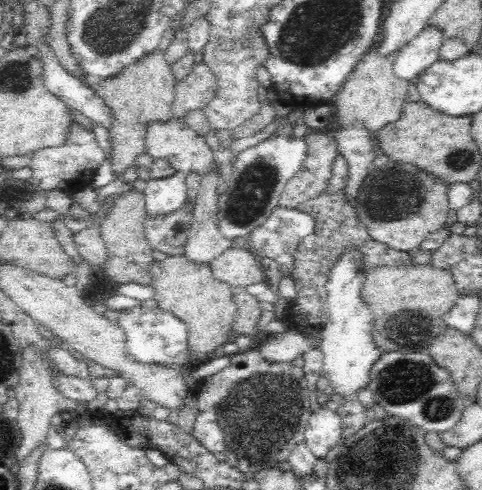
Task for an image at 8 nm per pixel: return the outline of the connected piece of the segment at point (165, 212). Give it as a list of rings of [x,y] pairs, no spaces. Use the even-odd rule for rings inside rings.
[[[180,172],[170,179],[150,180],[143,192],[147,217],[163,218],[184,208],[187,194],[185,180],[186,175]]]

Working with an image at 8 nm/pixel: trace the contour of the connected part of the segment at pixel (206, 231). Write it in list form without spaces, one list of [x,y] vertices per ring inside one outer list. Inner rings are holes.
[[[211,175],[202,179],[197,204],[191,212],[193,222],[188,229],[188,238],[184,246],[184,259],[196,266],[209,265],[224,250],[235,247],[232,241],[226,241],[214,225],[214,214],[218,210],[218,177]]]

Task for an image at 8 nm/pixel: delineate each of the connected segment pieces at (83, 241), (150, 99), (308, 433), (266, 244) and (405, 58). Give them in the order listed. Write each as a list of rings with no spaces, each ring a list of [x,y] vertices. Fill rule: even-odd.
[[[92,225],[82,230],[72,230],[70,240],[76,246],[76,250],[84,258],[84,261],[92,268],[104,262],[106,258],[106,248],[100,239],[101,230],[98,225]]]
[[[157,49],[152,56],[140,60],[136,66],[124,70],[114,81],[91,82],[89,89],[109,110],[107,131],[107,154],[105,160],[112,171],[114,181],[123,178],[128,168],[136,167],[140,156],[146,154],[146,138],[150,124],[168,124],[174,117],[172,104],[175,98],[175,81],[170,67],[164,62],[163,51]]]
[[[321,407],[320,410],[310,415],[305,428],[304,441],[316,460],[326,460],[330,450],[338,449],[343,440],[343,422],[337,412]]]
[[[276,208],[264,224],[244,238],[258,259],[270,258],[278,263],[282,272],[290,273],[300,240],[312,229],[312,217],[295,209]]]
[[[425,28],[397,52],[392,74],[412,85],[434,62],[438,62],[442,43],[440,32],[435,28]]]

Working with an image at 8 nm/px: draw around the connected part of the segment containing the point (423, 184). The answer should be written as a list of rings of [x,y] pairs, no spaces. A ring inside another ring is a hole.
[[[386,164],[369,171],[352,204],[358,221],[372,240],[390,250],[414,252],[431,232],[445,227],[449,211],[447,190],[448,186],[444,182],[424,176],[424,172],[415,166]]]

